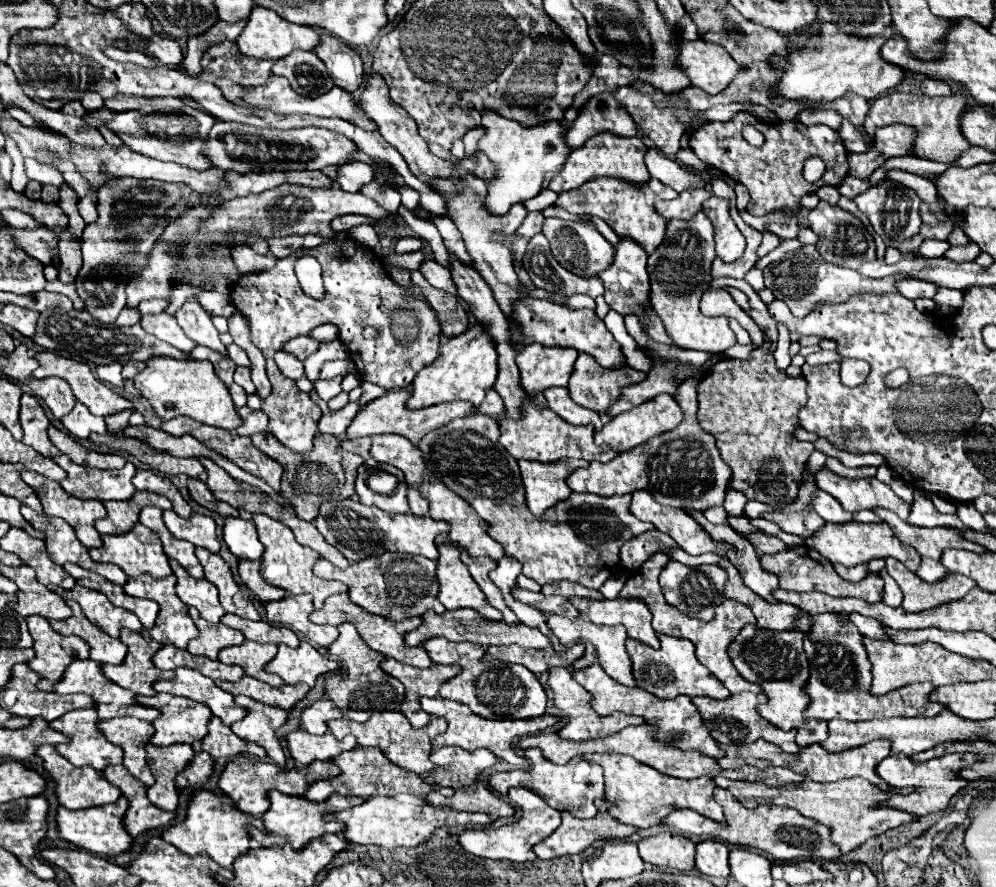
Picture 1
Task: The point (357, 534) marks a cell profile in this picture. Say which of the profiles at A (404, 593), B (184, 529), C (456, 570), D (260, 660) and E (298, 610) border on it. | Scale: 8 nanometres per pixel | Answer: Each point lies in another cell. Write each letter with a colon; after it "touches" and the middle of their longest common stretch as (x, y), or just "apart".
A: touches (394, 551)
B: apart
C: touches (438, 553)
D: apart
E: apart

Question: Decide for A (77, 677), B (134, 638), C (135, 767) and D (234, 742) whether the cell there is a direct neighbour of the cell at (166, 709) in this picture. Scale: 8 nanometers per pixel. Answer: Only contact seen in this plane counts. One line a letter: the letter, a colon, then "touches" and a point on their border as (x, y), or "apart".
A: touches (147, 706)
B: touches (145, 695)
C: touches (153, 732)
D: touches (206, 733)

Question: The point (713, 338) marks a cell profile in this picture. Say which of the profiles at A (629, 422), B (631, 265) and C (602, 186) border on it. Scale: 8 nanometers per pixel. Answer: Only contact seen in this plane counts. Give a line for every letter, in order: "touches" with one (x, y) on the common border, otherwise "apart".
A: apart
B: touches (652, 306)
C: touches (662, 241)

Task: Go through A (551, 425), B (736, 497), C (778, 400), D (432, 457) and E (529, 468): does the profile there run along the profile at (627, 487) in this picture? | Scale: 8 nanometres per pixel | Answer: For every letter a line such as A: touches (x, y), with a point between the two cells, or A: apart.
A: touches (602, 461)
B: touches (725, 496)
C: touches (706, 431)
D: touches (615, 494)
E: touches (569, 475)

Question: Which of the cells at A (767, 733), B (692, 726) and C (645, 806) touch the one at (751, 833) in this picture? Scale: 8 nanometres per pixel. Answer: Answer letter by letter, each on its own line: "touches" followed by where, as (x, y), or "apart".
A: apart
B: apart
C: touches (717, 802)

